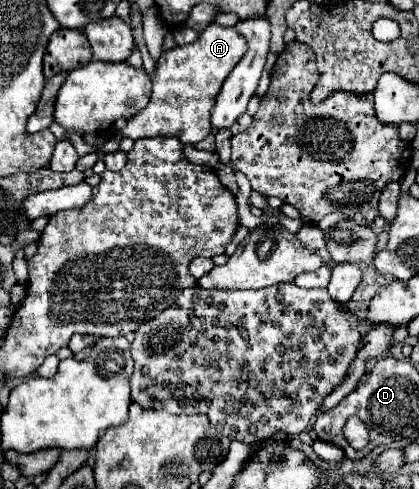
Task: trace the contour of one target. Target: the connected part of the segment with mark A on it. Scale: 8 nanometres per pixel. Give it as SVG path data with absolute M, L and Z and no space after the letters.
M209 24L197 42L187 46L175 46L163 52L157 60L153 74L153 94L149 104L137 112L127 126L121 130L123 136L131 140L153 138L153 136L175 136L181 144L197 144L211 132L211 106L223 80L229 76L231 68L247 52L247 42L233 28L223 28L219 24Z

